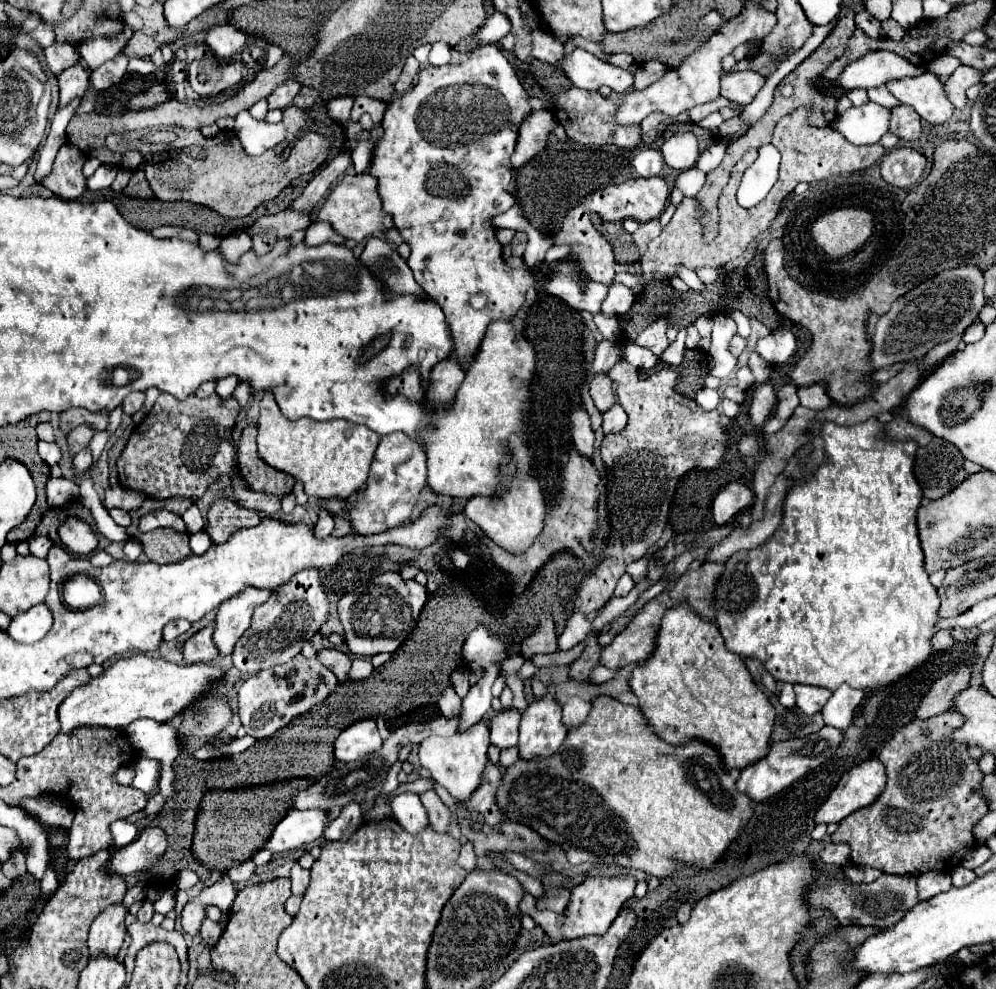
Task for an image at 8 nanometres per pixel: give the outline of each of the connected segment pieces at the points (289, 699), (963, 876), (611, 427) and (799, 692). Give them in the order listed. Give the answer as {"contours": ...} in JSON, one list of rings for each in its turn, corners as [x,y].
{"contours":[[[[301,653],[289,659],[285,665],[265,669],[263,673],[257,673],[249,677],[239,687],[239,717],[241,725],[245,727],[247,735],[255,739],[271,737],[277,729],[283,729],[289,725],[291,719],[307,713],[311,707],[321,703],[329,693],[333,693],[337,685],[335,675],[319,663],[317,657],[303,657]]],[[[957,867],[951,875],[953,875],[953,885],[955,885],[955,887],[965,887],[965,885],[973,883],[975,877],[977,877],[973,871],[969,871],[969,869],[965,869],[965,867]]],[[[615,403],[611,409],[607,409],[603,413],[603,433],[619,433],[623,431],[627,425],[627,413],[623,411],[623,407],[619,403]]],[[[795,683],[795,695],[797,695],[797,707],[807,713],[807,715],[815,715],[821,711],[821,707],[825,705],[825,701],[831,697],[831,691],[821,689],[821,687],[809,687],[809,685],[801,685]]]]}

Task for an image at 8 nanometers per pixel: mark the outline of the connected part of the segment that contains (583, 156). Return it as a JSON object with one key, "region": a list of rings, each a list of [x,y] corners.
{"region":[[[553,133],[547,145],[529,163],[517,171],[515,201],[523,209],[529,223],[547,237],[559,231],[565,215],[579,205],[587,195],[603,189],[607,185],[623,183],[631,179],[631,163],[625,157],[625,149],[615,145],[581,145],[575,141],[559,141]]]}

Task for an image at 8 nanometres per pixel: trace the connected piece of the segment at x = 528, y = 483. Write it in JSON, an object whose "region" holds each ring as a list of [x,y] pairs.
{"region":[[[513,435],[509,439],[509,447],[511,447],[511,453],[519,461],[519,473],[513,479],[513,487],[509,491],[499,491],[495,497],[473,497],[473,499],[469,499],[463,513],[495,545],[503,547],[505,551],[509,551],[513,555],[521,555],[521,553],[525,553],[533,545],[533,541],[537,539],[537,535],[543,529],[545,501],[543,501],[541,485],[539,485],[539,481],[535,479],[535,475],[531,471],[531,453],[529,453],[529,447],[523,443],[523,439],[519,435]]]}

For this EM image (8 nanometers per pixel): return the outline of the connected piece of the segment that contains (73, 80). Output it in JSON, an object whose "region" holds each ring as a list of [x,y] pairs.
{"region":[[[81,63],[65,69],[63,73],[57,75],[57,79],[59,79],[59,93],[61,93],[59,109],[67,107],[73,99],[83,99],[83,95],[89,89],[89,73]]]}

